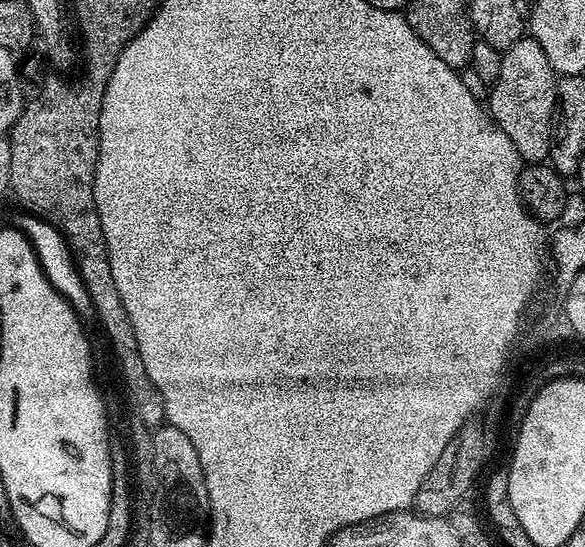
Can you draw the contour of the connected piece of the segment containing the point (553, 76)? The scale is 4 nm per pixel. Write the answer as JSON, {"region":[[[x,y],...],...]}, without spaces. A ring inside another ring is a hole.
{"region":[[[528,35],[504,50],[501,58],[503,68],[491,83],[487,98],[488,116],[501,128],[503,135],[515,143],[515,151],[519,151],[522,162],[548,162],[557,107],[558,74],[554,73],[543,47],[539,47],[537,40]]]}

